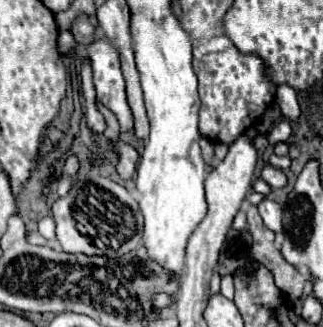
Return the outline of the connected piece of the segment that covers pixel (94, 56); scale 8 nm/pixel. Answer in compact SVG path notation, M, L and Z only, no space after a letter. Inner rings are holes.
M96 39L94 43L88 45L88 55L92 61L98 101L116 115L122 131L130 131L134 121L126 101L118 49L108 39Z

